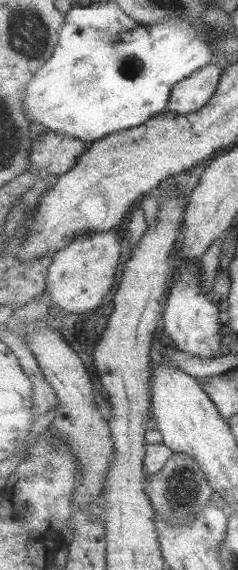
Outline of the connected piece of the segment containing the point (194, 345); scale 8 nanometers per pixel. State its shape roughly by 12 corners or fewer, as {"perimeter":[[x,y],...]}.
{"perimeter":[[199,263],[175,269],[161,326],[178,349],[221,355],[220,309]]}

